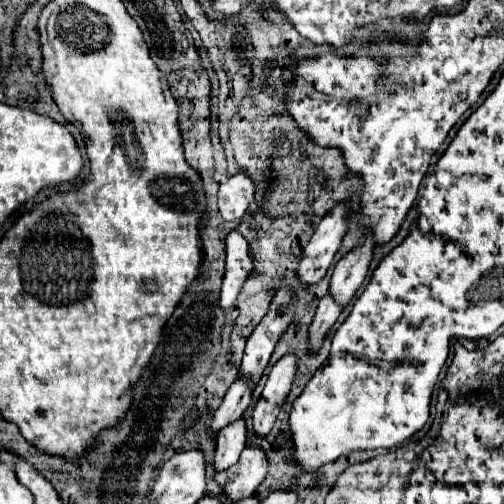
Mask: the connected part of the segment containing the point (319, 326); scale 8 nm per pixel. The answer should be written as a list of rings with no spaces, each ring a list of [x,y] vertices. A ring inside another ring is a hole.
[[[326,294],[320,298],[318,302],[318,310],[316,310],[316,316],[312,320],[312,326],[310,326],[310,350],[318,350],[328,328],[338,320],[342,312],[342,306],[332,298],[332,294]]]

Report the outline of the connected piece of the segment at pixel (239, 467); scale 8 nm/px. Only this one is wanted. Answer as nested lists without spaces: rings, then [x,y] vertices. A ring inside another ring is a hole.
[[[248,444],[234,466],[216,474],[216,482],[222,486],[224,494],[228,494],[232,500],[238,500],[256,492],[260,482],[266,478],[268,468],[270,462],[266,458],[266,450]]]

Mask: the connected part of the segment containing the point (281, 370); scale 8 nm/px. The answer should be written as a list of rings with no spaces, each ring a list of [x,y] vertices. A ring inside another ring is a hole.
[[[286,354],[272,366],[266,386],[264,386],[264,392],[254,408],[254,414],[252,414],[252,426],[258,436],[266,436],[272,430],[274,420],[276,420],[276,416],[278,416],[282,404],[286,402],[288,392],[294,384],[296,370],[298,370],[298,356],[296,354]]]

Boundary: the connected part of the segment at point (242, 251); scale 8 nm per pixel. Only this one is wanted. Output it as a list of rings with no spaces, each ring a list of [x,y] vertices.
[[[230,232],[226,238],[226,272],[224,286],[220,292],[220,306],[230,308],[236,304],[242,284],[248,280],[252,272],[252,256],[248,240],[238,232]]]

